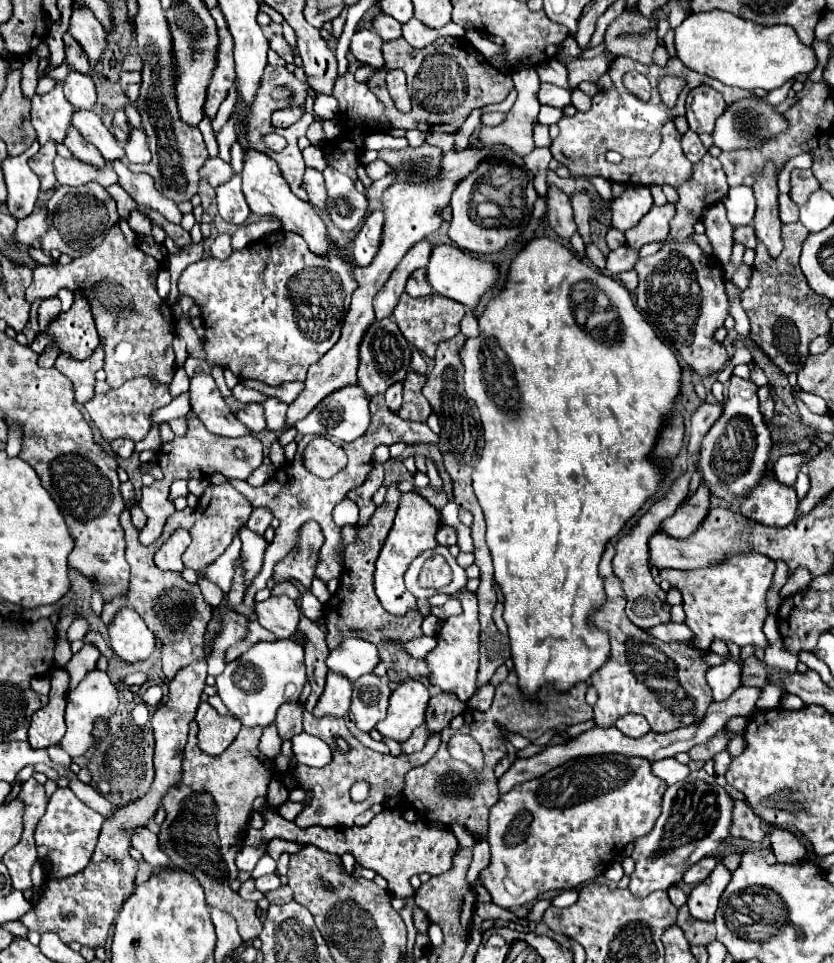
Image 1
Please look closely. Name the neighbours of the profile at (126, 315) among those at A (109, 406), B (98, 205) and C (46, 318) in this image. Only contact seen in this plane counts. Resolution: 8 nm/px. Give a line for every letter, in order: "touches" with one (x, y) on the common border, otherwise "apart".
A: touches (140, 376)
B: touches (97, 245)
C: touches (50, 298)

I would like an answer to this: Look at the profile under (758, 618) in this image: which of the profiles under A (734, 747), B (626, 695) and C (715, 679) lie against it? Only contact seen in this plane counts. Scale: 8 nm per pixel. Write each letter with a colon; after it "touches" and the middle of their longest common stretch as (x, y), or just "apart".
A: apart
B: touches (696, 647)
C: touches (749, 644)

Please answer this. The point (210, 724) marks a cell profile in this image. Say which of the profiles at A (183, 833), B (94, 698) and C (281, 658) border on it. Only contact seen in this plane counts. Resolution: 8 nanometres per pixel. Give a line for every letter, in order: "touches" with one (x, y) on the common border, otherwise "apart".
A: touches (206, 752)
B: apart
C: touches (236, 717)

